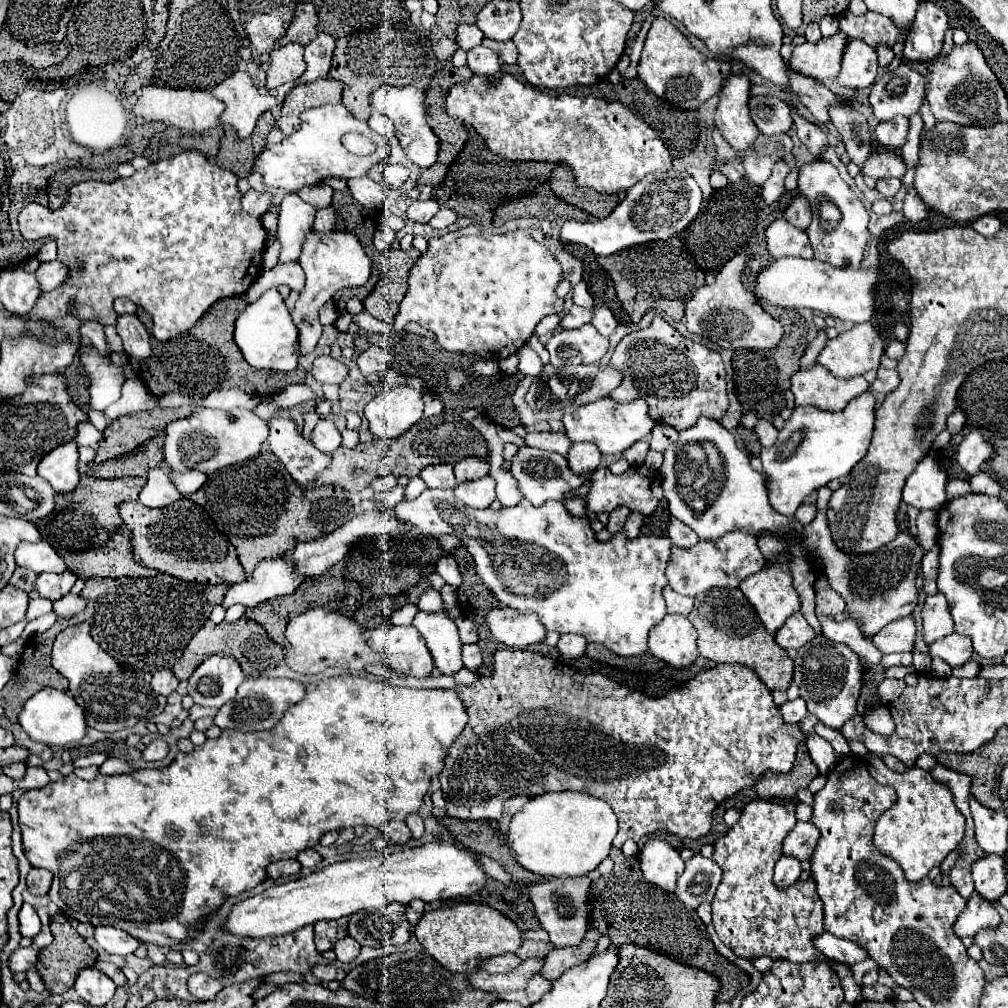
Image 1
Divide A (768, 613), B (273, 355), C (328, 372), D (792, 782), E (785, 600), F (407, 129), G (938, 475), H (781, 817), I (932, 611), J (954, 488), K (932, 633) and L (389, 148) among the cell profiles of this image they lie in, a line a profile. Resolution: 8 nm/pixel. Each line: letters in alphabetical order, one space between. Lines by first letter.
A E
B
C
D
F
G
H
I K
J
L

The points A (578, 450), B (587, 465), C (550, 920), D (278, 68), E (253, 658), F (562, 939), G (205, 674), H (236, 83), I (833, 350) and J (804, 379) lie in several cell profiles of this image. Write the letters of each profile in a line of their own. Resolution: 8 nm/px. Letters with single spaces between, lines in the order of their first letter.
A B
C F
D
E
G
H
I
J

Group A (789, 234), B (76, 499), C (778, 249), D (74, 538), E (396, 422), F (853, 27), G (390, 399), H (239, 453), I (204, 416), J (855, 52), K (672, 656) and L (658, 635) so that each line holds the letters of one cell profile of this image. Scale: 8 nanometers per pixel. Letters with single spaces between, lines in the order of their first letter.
A C
B D
E G
F
H I
J
K L

